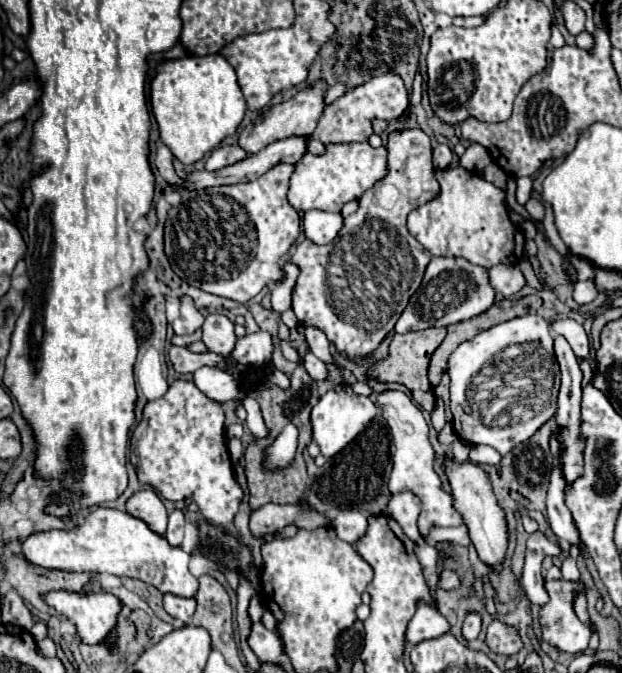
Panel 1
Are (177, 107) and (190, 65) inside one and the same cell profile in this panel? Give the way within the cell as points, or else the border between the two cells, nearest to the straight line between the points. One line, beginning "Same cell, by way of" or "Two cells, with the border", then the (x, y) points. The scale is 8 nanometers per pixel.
Same cell, by way of (178, 108), (197, 80)

